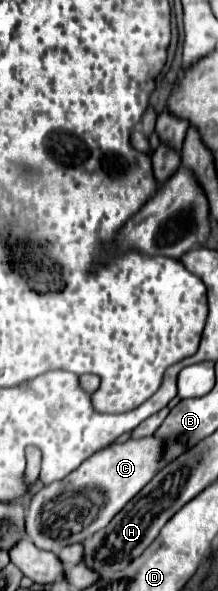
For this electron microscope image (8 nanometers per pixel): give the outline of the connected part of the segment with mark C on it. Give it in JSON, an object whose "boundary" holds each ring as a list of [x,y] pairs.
{"boundary":[[[154,436],[110,444],[92,454],[64,480],[38,490],[26,508],[26,536],[40,548],[58,552],[64,546],[80,544],[102,530],[124,508],[160,468],[162,448]]]}

